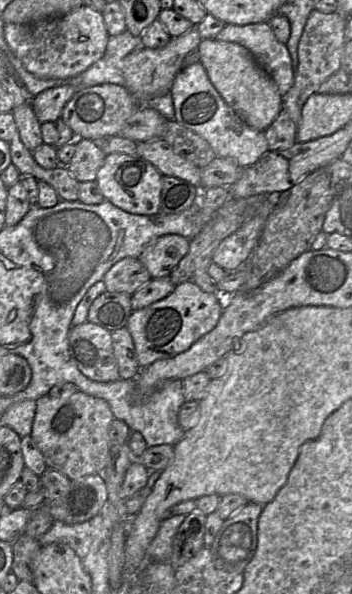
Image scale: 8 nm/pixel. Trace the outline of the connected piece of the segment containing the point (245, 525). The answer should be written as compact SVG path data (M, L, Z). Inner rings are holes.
M248 502L224 520L210 547L216 567L243 573L257 548L258 519L263 506Z

